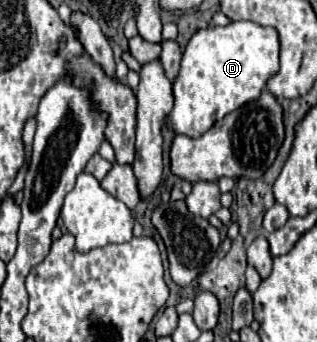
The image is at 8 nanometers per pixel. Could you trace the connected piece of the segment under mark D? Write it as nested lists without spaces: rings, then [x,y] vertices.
[[[250,20],[196,30],[186,44],[180,72],[172,84],[174,108],[166,122],[176,134],[200,138],[214,122],[260,96],[266,80],[280,68],[278,52],[278,32]]]

